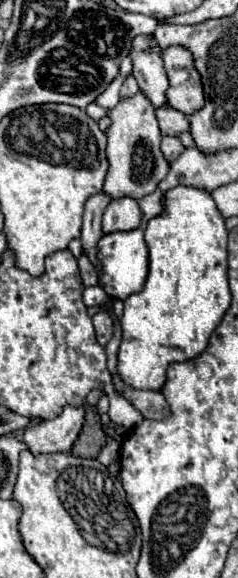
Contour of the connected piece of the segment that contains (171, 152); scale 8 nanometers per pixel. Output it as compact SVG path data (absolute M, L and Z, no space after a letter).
M163 136L161 150L163 150L163 154L165 154L165 158L167 158L169 162L175 162L175 160L179 158L179 154L185 150L185 146L183 146L181 140L175 138L175 136Z

